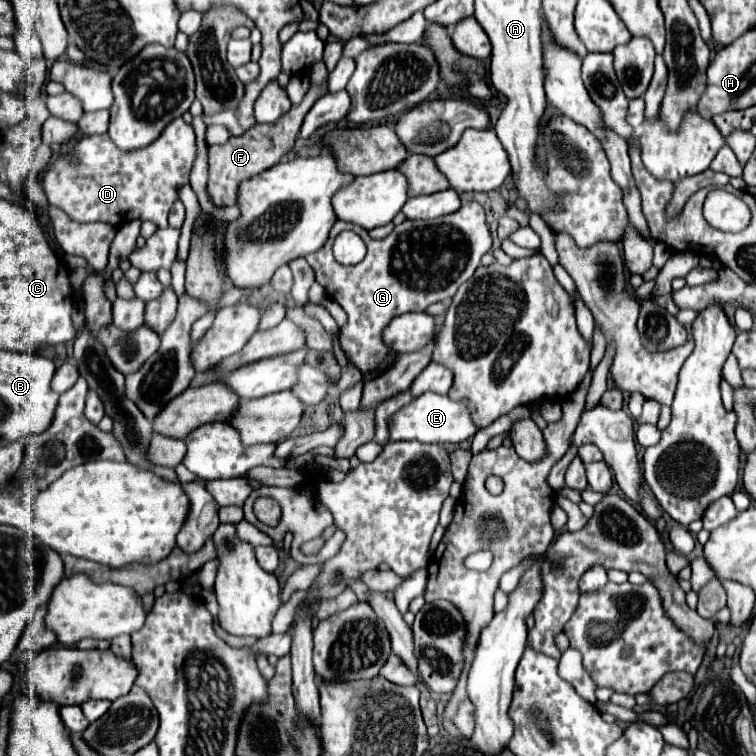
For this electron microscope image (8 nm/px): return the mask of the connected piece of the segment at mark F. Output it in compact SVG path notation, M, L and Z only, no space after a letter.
M327 85L323 87L309 87L305 99L301 101L301 105L293 105L289 115L285 115L283 119L279 119L279 123L275 123L275 127L265 125L265 123L257 123L255 127L251 127L251 131L247 131L241 137L229 137L223 145L211 145L209 147L209 181L207 181L207 193L213 201L215 207L231 207L237 205L237 193L239 193L239 183L271 169L273 165L277 165L281 161L281 157L293 147L297 135L299 135L299 127L303 123L303 117L307 115L307 111L313 107L313 103L327 93Z

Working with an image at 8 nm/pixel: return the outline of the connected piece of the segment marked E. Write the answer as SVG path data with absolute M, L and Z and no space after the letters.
M423 393L411 401L411 407L403 407L395 419L391 419L391 441L419 441L419 443L439 443L457 445L471 439L477 433L475 421L469 413L469 401L453 401L449 395Z

